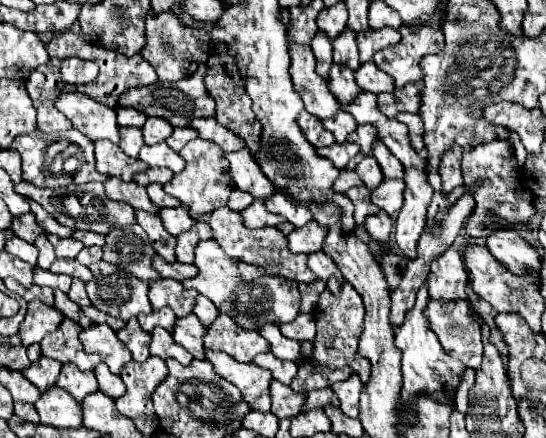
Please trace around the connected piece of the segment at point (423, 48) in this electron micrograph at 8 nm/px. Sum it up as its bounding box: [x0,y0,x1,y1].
[373,24,444,88]

